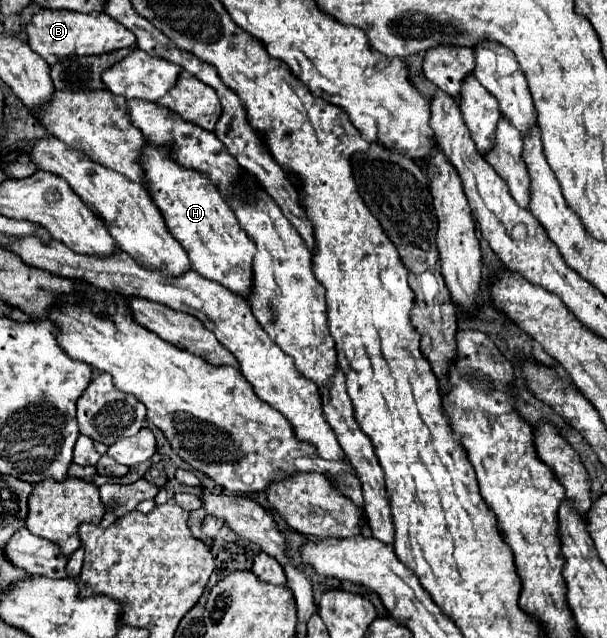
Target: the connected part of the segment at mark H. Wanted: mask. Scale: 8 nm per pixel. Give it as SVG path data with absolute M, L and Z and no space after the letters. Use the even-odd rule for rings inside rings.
M146 145L142 167L146 171L146 189L162 211L170 233L186 249L192 269L202 277L216 281L228 287L232 293L248 299L248 295L252 293L252 257L256 245L240 229L234 211L218 193L218 189L214 189L214 185L204 175L198 175L196 171L184 169L174 163L168 157L166 147L158 149L154 145Z

